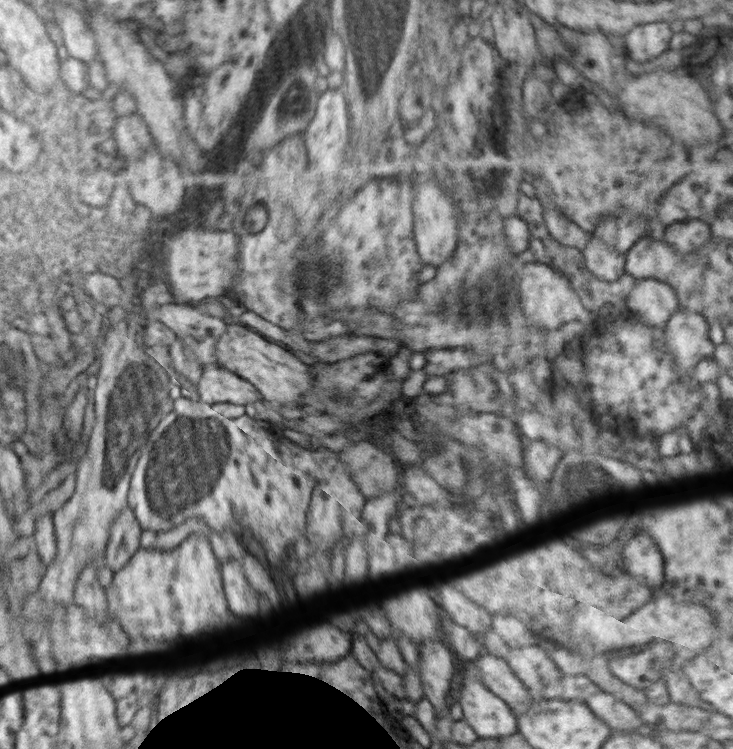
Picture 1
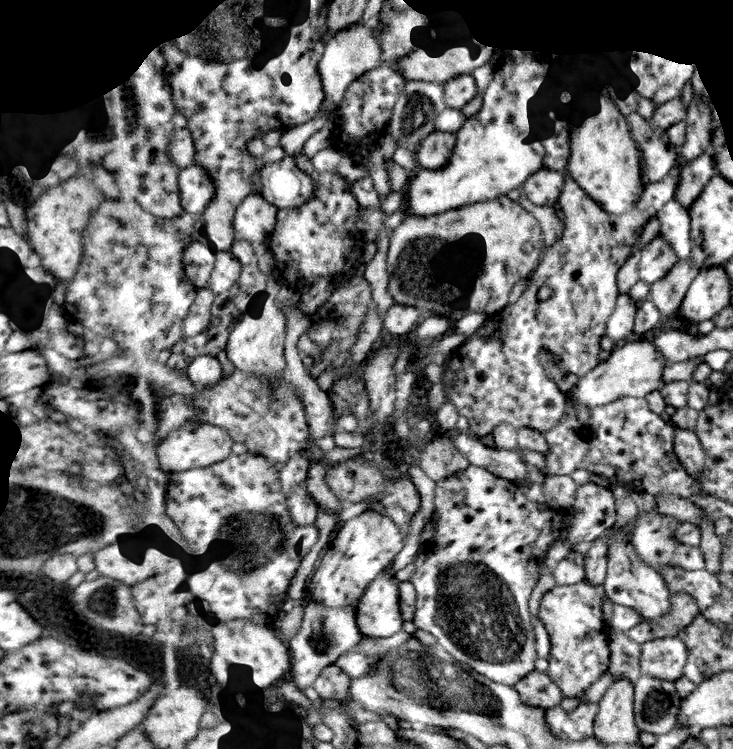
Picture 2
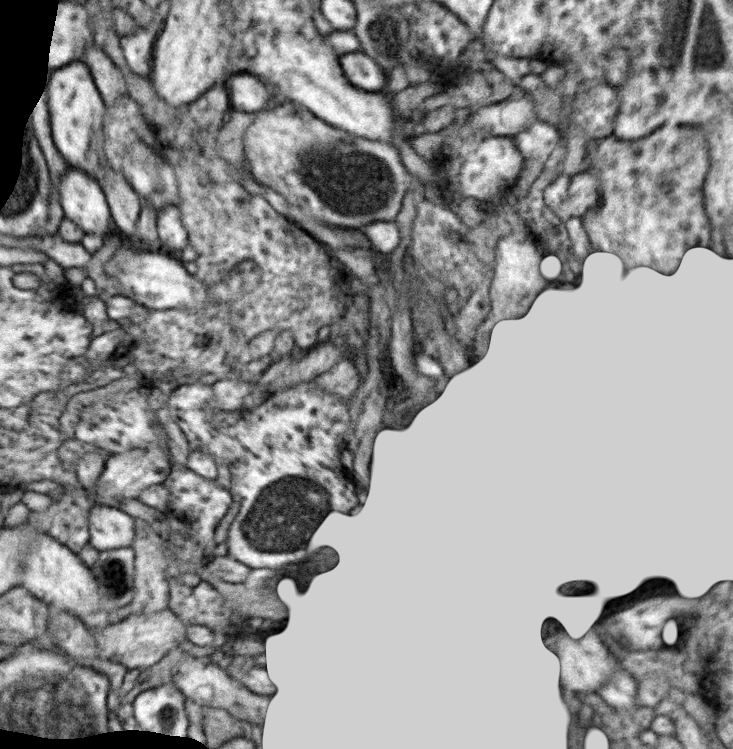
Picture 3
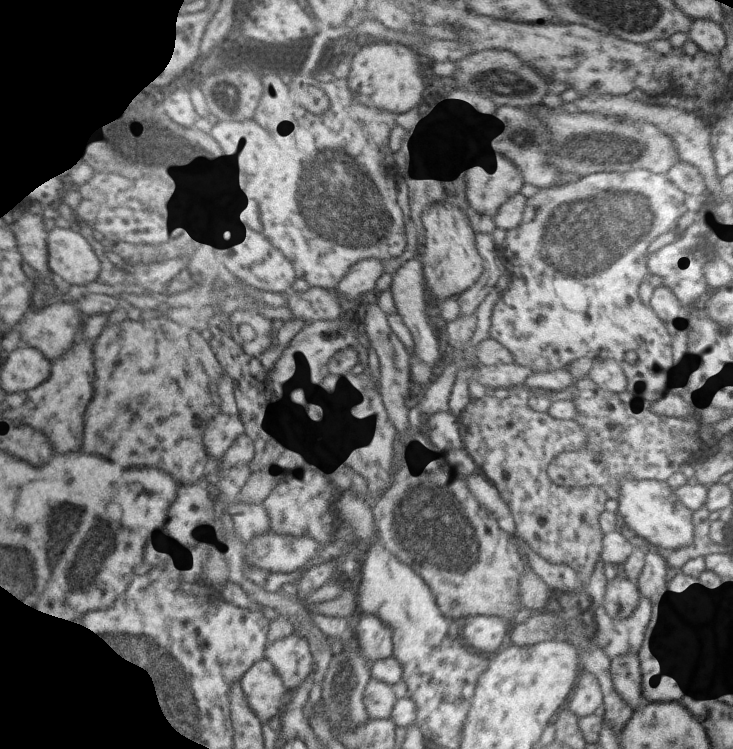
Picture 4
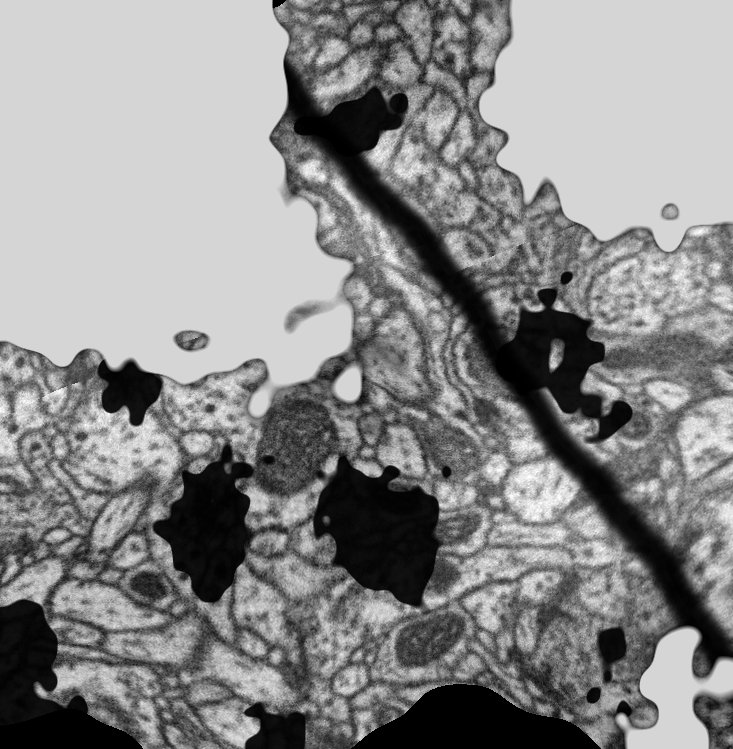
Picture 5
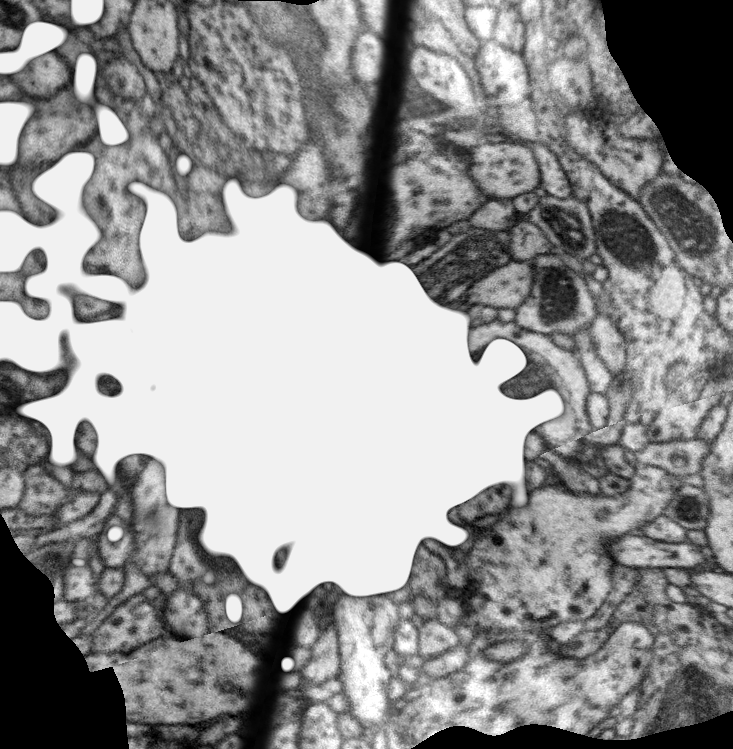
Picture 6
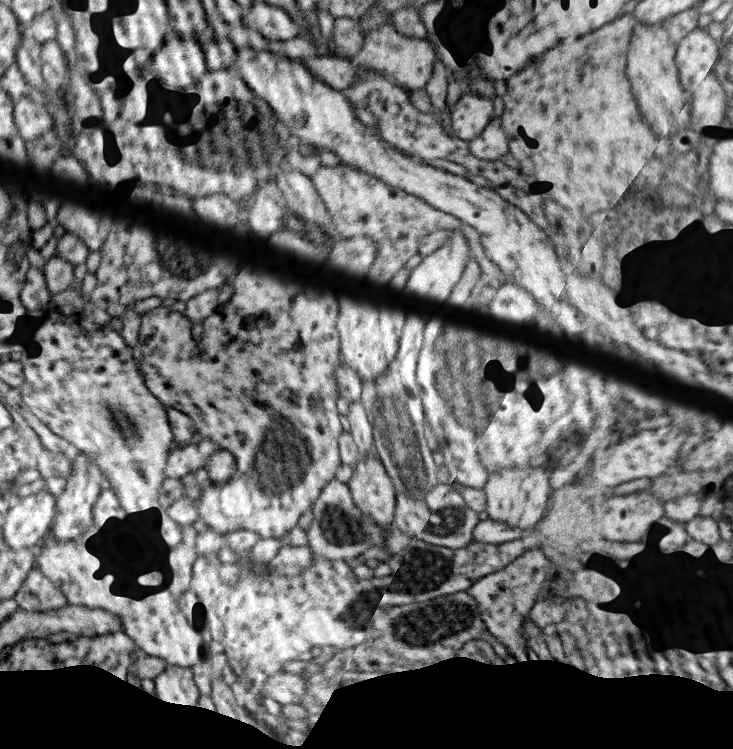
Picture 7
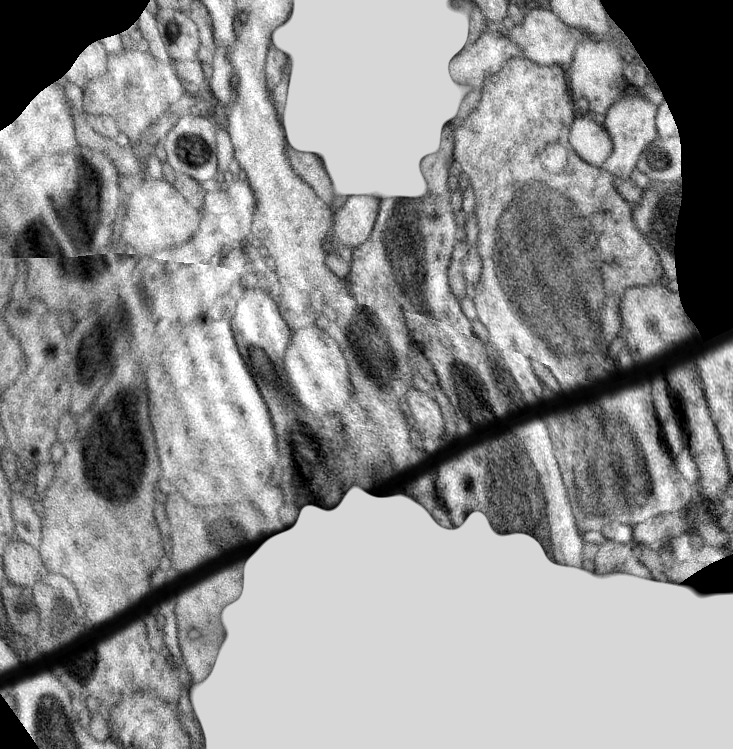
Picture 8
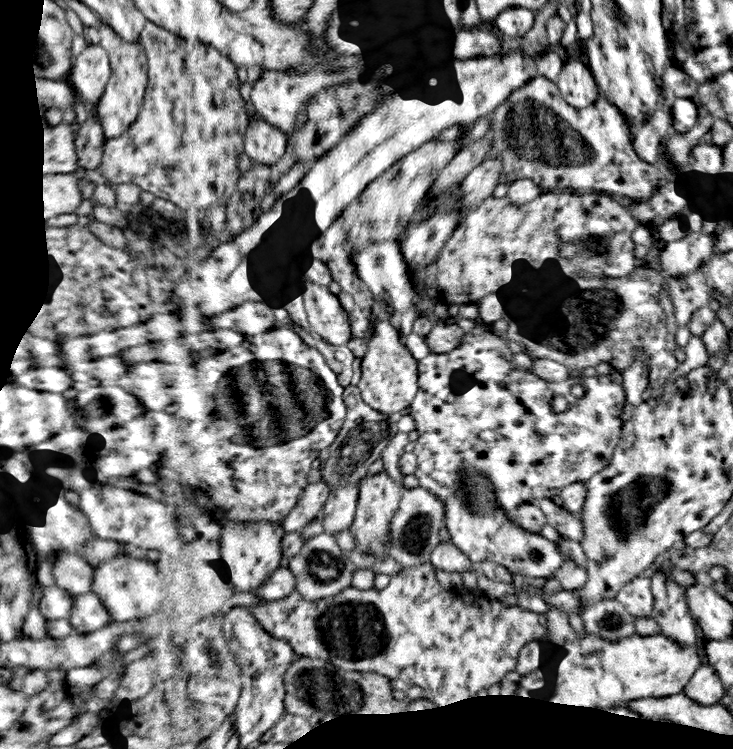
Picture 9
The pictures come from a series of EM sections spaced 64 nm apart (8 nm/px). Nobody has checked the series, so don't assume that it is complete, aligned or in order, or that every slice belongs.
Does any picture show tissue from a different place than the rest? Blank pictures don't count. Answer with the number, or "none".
8

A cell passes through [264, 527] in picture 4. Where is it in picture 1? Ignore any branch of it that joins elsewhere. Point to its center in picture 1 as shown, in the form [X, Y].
[655, 301]

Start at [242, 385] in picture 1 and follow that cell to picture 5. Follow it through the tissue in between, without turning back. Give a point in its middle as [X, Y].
[401, 454]

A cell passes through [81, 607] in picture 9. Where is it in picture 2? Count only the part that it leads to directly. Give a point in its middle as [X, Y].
[133, 748]

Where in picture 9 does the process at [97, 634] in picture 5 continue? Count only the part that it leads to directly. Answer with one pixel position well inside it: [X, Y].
[705, 687]

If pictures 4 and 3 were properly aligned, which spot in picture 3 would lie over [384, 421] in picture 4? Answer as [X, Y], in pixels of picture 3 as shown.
[424, 260]

